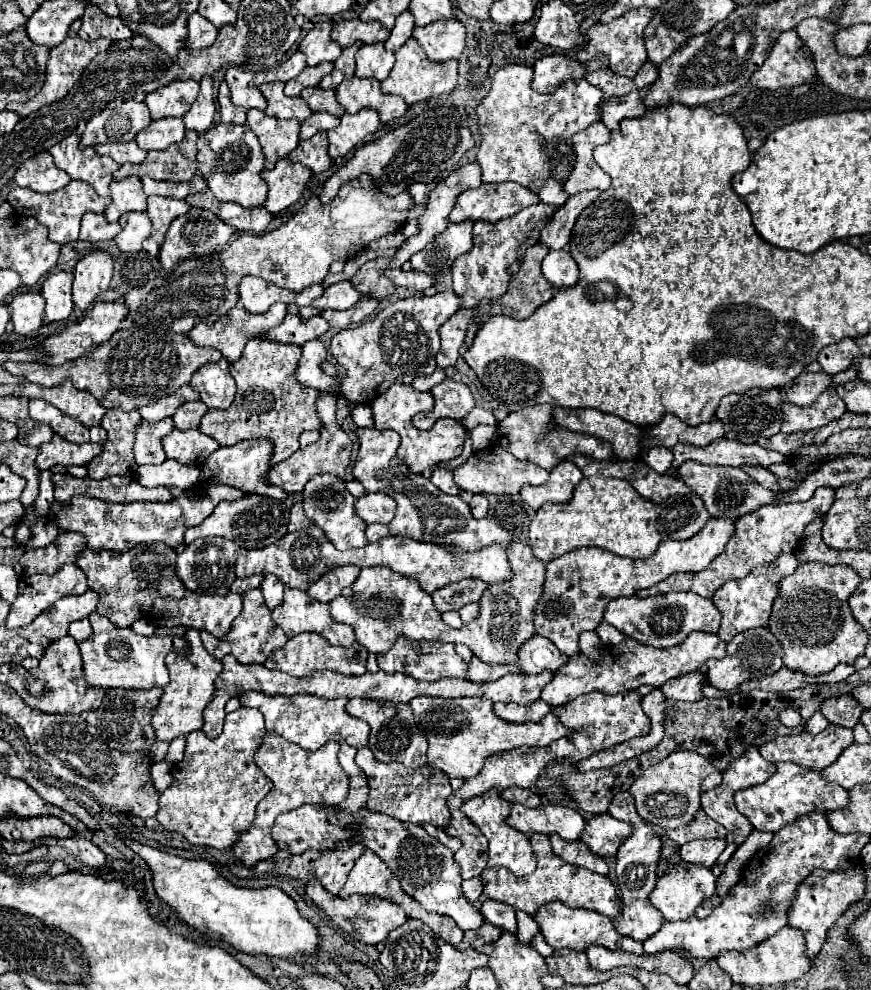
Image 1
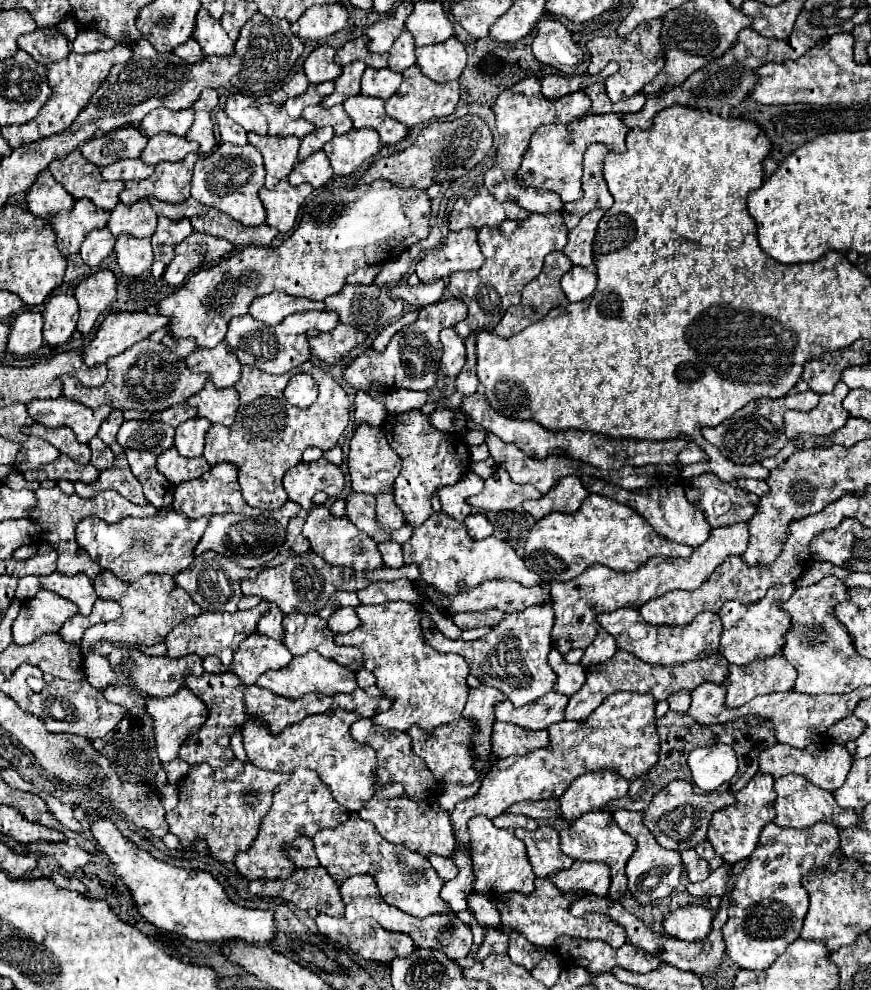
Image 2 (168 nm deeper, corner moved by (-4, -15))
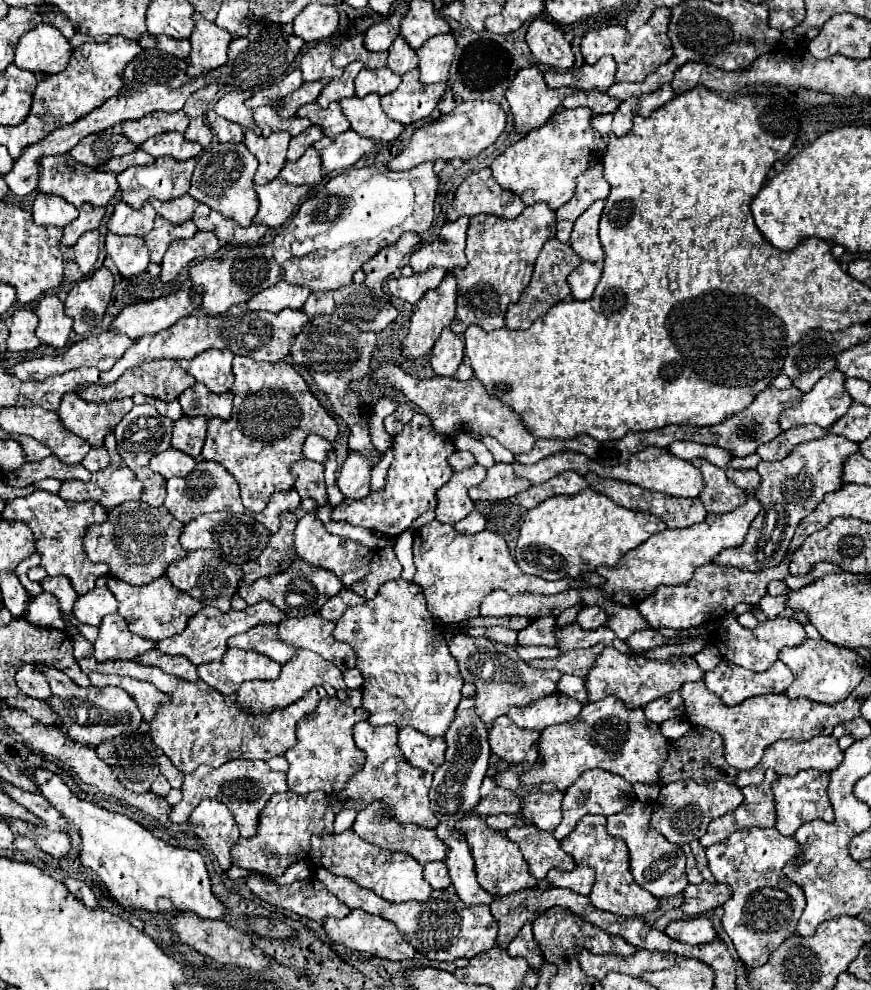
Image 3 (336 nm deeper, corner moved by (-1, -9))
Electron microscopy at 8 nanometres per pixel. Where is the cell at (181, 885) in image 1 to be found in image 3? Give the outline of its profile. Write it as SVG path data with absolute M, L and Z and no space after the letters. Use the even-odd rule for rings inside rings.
M38 770L34 774L34 780L40 788L40 794L50 800L52 806L56 806L56 810L60 810L64 818L72 820L80 830L80 862L102 878L110 894L122 906L160 914L194 912L200 918L224 920L228 910L212 894L212 882L204 858L198 852L164 844L128 816L94 806L94 802L80 800L74 792L70 792L60 776L48 770Z

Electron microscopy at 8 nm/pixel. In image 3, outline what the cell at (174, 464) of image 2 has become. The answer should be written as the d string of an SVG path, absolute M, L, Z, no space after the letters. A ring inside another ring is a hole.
M168 448L160 454L156 454L152 460L150 460L150 468L158 474L162 474L164 478L172 478L172 476L178 476L178 478L184 478L188 476L194 468L196 468L196 458L176 450L176 448Z

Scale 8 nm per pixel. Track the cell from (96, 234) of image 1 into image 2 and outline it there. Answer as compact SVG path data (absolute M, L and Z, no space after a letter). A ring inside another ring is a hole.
M101 228L101 230L95 230L95 232L87 234L85 242L81 244L79 254L81 254L81 260L87 266L95 268L109 256L113 246L115 246L115 238L111 236L111 232L107 228Z

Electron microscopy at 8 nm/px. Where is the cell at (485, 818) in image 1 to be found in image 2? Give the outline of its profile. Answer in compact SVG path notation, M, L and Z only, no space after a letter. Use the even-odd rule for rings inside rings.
M475 816L467 824L469 828L469 842L471 842L471 860L473 860L473 888L481 892L483 896L489 896L495 900L497 896L505 892L521 892L531 894L533 892L533 868L527 858L527 852L523 848L523 842L515 838L511 830L495 828L493 822L487 816Z

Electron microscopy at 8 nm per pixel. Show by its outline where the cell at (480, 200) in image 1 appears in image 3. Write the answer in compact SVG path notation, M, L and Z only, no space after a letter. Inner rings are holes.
M490 168L470 174L454 192L454 200L448 208L448 220L460 216L476 216L480 212L496 214L502 218L516 218L524 210L518 194L504 190L494 178Z

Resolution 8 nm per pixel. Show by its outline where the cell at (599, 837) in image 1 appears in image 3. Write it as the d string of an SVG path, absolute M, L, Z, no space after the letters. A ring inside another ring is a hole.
M586 814L572 834L560 842L560 848L568 852L578 866L590 866L596 870L596 882L590 892L590 900L596 908L608 910L620 916L644 916L658 908L658 898L654 898L650 892L642 890L628 866L628 848L624 846L622 838L612 838L606 830L606 816L596 816L596 814Z

